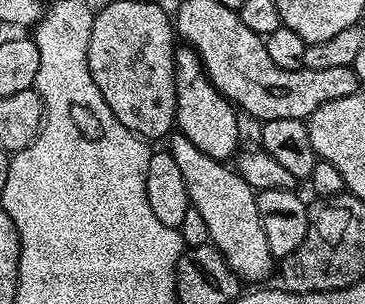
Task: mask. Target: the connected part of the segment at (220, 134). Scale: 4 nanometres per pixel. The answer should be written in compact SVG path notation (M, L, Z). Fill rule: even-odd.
M182 45L174 53L174 80L176 81L176 127L200 153L208 153L213 159L229 160L239 150L238 144L238 115L234 104L228 102L215 87L210 84L206 71L202 68L202 62L197 51Z

